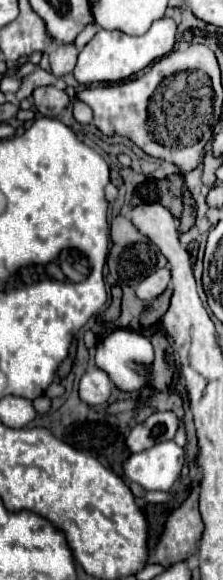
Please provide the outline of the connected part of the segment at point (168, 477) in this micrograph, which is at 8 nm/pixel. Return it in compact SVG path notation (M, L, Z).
M174 441L158 443L146 451L132 453L122 469L128 481L142 485L146 491L168 491L180 477L184 451Z

